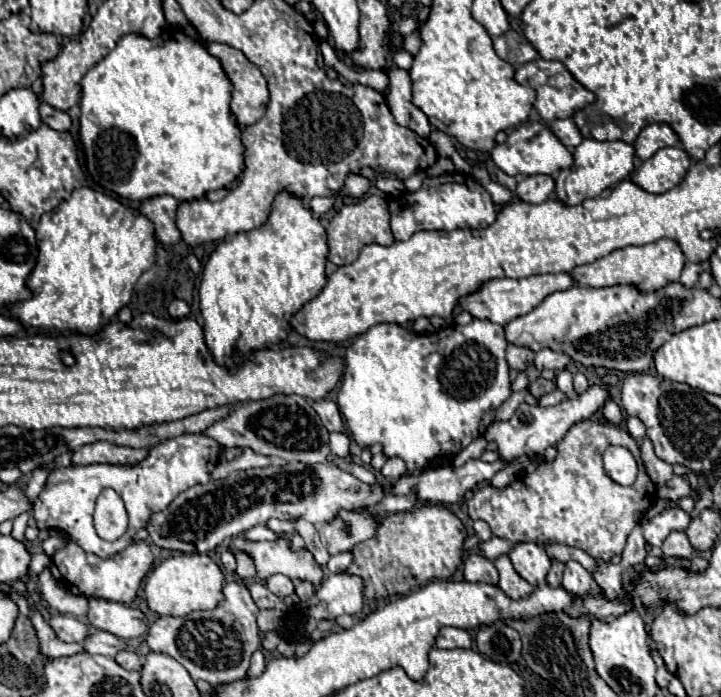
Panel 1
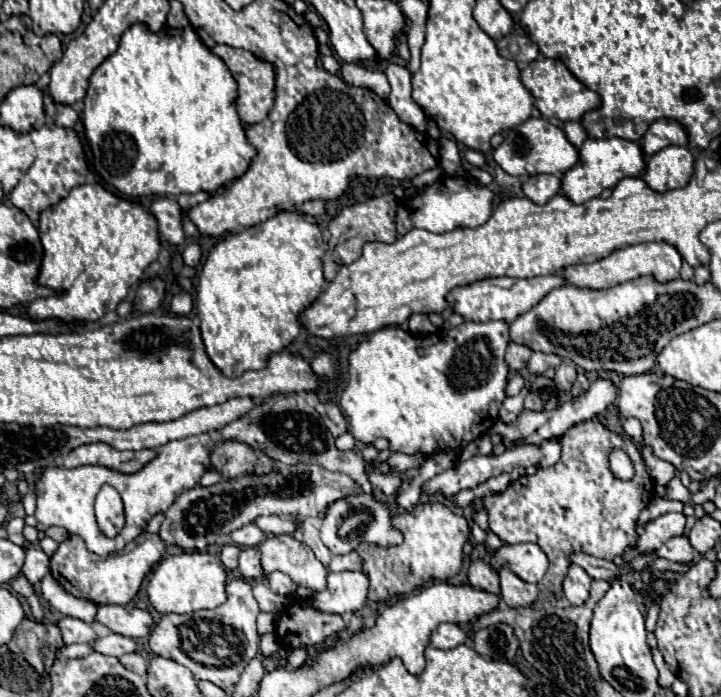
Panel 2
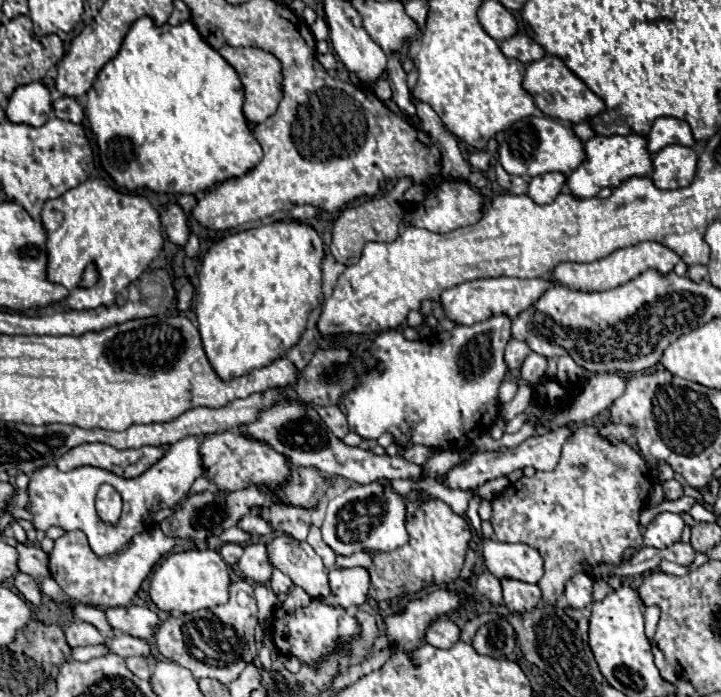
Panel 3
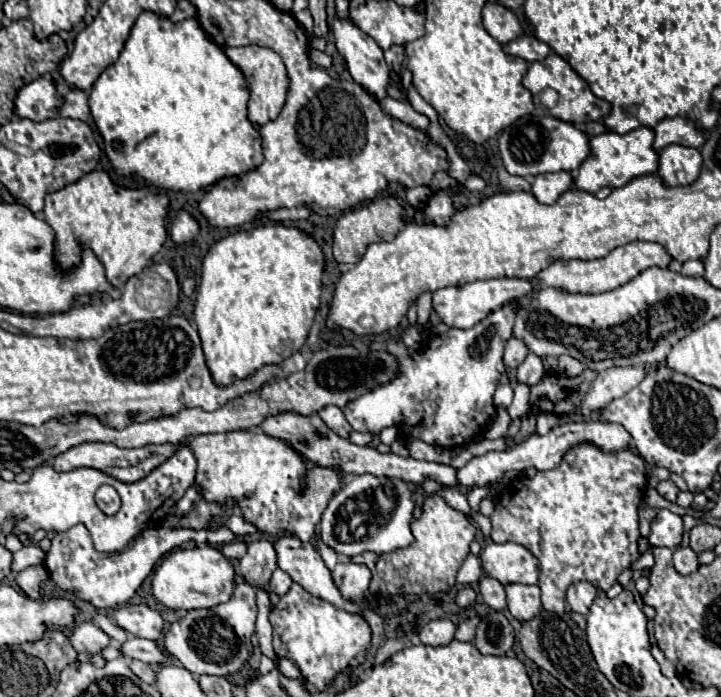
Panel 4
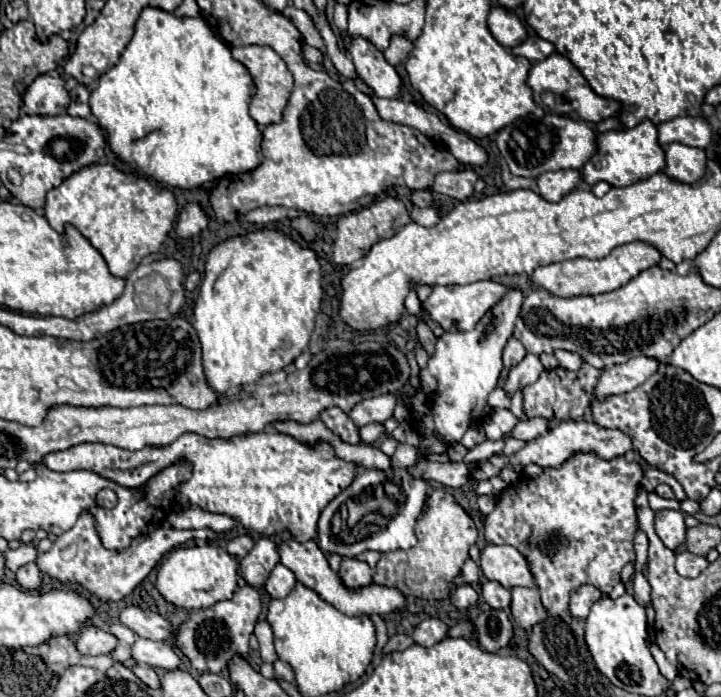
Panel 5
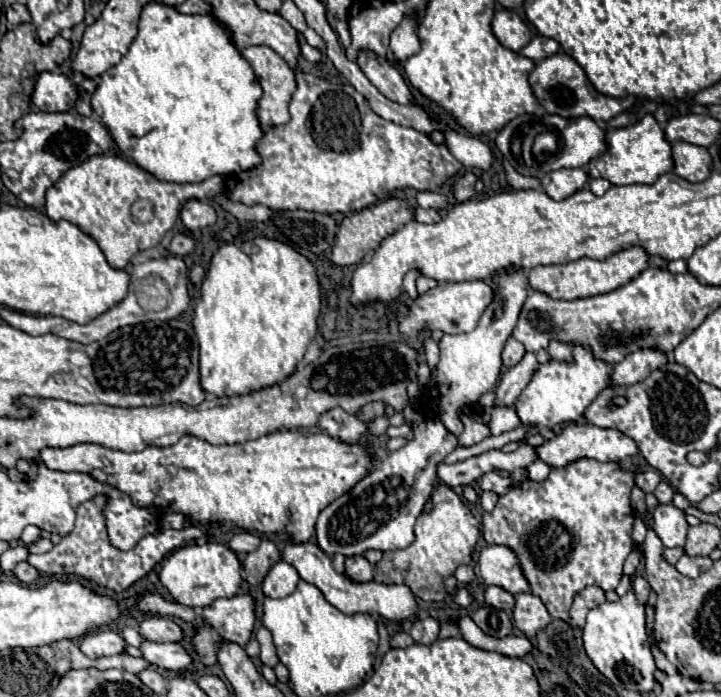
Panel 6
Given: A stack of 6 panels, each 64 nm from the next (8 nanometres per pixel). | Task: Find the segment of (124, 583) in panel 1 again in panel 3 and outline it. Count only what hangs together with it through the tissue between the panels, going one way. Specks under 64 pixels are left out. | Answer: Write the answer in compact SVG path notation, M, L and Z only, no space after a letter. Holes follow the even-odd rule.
M160 528L147 529L136 534L124 550L112 556L96 556L92 548L88 546L88 538L84 532L74 530L66 532L54 542L52 552L48 554L48 568L56 584L74 600L96 606L96 608L112 608L112 606L126 606L140 590L140 584L146 580L154 564L162 558L162 554L168 554L178 540L164 536Z

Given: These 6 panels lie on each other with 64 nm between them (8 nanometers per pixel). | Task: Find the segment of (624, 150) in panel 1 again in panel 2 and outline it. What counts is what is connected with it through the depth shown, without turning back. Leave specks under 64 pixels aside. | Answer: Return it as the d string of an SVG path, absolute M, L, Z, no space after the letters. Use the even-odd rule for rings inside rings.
M588 138L580 146L578 164L562 176L562 190L572 202L582 204L590 198L600 196L604 188L614 188L626 176L642 176L644 168L646 168L646 158L638 142L624 138L600 138L600 140Z

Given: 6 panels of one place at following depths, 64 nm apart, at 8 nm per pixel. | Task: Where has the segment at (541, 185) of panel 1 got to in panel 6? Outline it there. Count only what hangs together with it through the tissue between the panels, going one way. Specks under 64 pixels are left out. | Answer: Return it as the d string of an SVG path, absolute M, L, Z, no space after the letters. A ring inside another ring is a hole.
M562 168L556 172L548 172L542 178L544 192L554 200L564 200L574 192L582 190L588 182L588 174L584 168Z

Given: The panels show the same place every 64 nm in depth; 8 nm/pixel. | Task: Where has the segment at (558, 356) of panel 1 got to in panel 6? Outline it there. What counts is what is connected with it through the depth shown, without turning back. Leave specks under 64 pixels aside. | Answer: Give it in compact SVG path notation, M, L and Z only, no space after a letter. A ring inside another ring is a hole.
M526 352L524 360L520 360L520 364L508 368L502 374L502 378L500 378L500 382L498 382L496 390L494 390L496 392L494 408L496 406L512 406L518 400L520 392L530 382L530 376L532 376L532 372L536 368L538 368L538 360L536 360L536 356L532 352Z

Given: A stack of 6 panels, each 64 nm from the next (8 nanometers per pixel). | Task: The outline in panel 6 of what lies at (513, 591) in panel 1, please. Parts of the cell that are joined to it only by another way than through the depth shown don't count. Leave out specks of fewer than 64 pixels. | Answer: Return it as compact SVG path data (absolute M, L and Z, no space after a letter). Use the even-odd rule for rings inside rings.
M530 592L516 594L516 606L514 606L514 624L518 630L522 630L530 640L536 638L536 632L540 628L546 628L552 618L542 604L542 600Z

